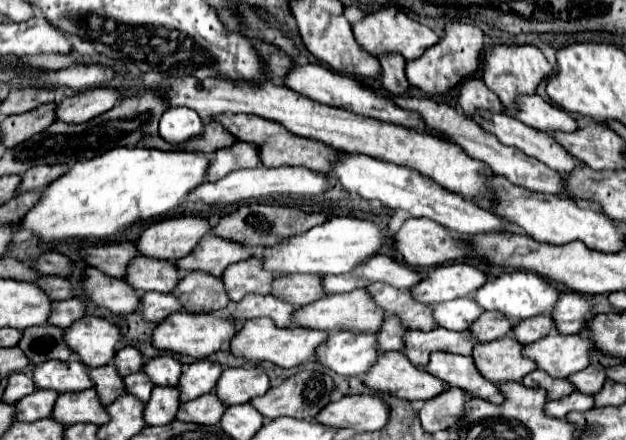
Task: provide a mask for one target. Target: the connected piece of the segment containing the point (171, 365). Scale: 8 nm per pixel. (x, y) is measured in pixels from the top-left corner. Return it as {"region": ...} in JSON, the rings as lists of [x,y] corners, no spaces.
{"region":[[[159,355],[159,357],[153,357],[145,363],[143,371],[151,377],[153,383],[157,385],[171,385],[175,387],[177,385],[177,379],[181,377],[183,369],[181,369],[181,361],[177,361],[173,355]]]}

